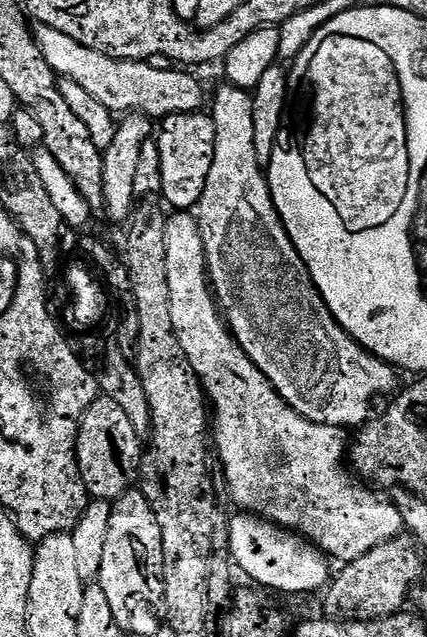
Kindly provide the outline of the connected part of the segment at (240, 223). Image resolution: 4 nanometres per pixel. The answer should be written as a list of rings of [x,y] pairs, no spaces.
[[[228,82],[211,96],[211,115],[215,126],[215,158],[203,198],[199,198],[195,215],[205,247],[205,267],[211,292],[223,313],[223,320],[237,345],[259,366],[273,383],[273,388],[297,413],[316,424],[356,430],[370,419],[369,407],[376,396],[392,397],[398,391],[398,369],[385,363],[357,344],[339,326],[323,302],[305,260],[291,242],[273,205],[266,173],[257,163],[255,125],[252,122],[252,95]]]

